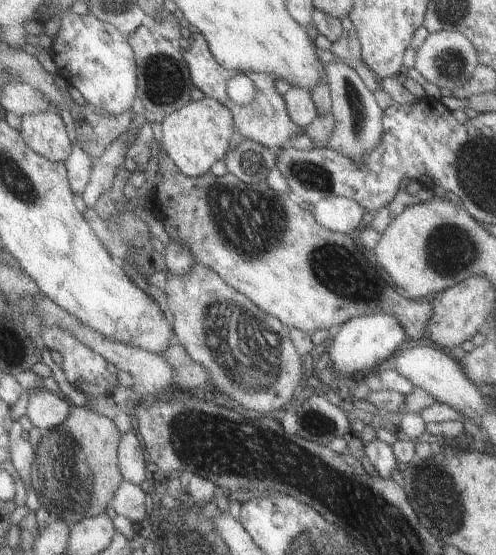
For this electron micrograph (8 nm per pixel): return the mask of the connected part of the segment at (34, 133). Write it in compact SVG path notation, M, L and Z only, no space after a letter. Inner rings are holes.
M54 110L25 115L20 130L34 151L52 161L66 162L74 153L68 127Z

